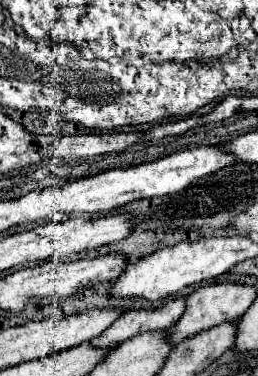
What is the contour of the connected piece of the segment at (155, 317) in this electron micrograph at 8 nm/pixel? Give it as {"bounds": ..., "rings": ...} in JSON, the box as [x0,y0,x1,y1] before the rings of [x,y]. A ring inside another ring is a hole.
{"bounds":[94,297,186,345],"rings":[[[176,297],[154,309],[126,311],[100,337],[94,339],[94,345],[120,345],[138,333],[172,327],[182,317],[184,307],[186,307],[186,297]]]}

